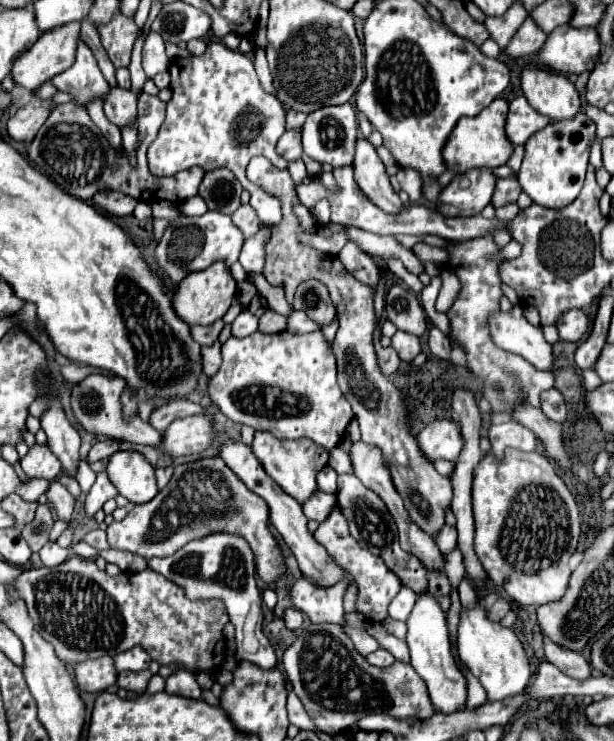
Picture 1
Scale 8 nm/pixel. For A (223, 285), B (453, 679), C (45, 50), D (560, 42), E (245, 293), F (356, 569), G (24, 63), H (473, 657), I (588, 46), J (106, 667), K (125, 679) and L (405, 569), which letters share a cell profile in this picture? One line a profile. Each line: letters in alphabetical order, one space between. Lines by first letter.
A
B
C G
D I
E
F
H
J
K
L

